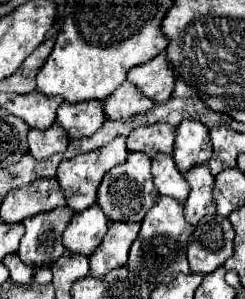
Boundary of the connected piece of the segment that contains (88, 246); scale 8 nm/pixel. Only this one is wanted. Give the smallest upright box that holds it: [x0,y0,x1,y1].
[63,204,107,254]

